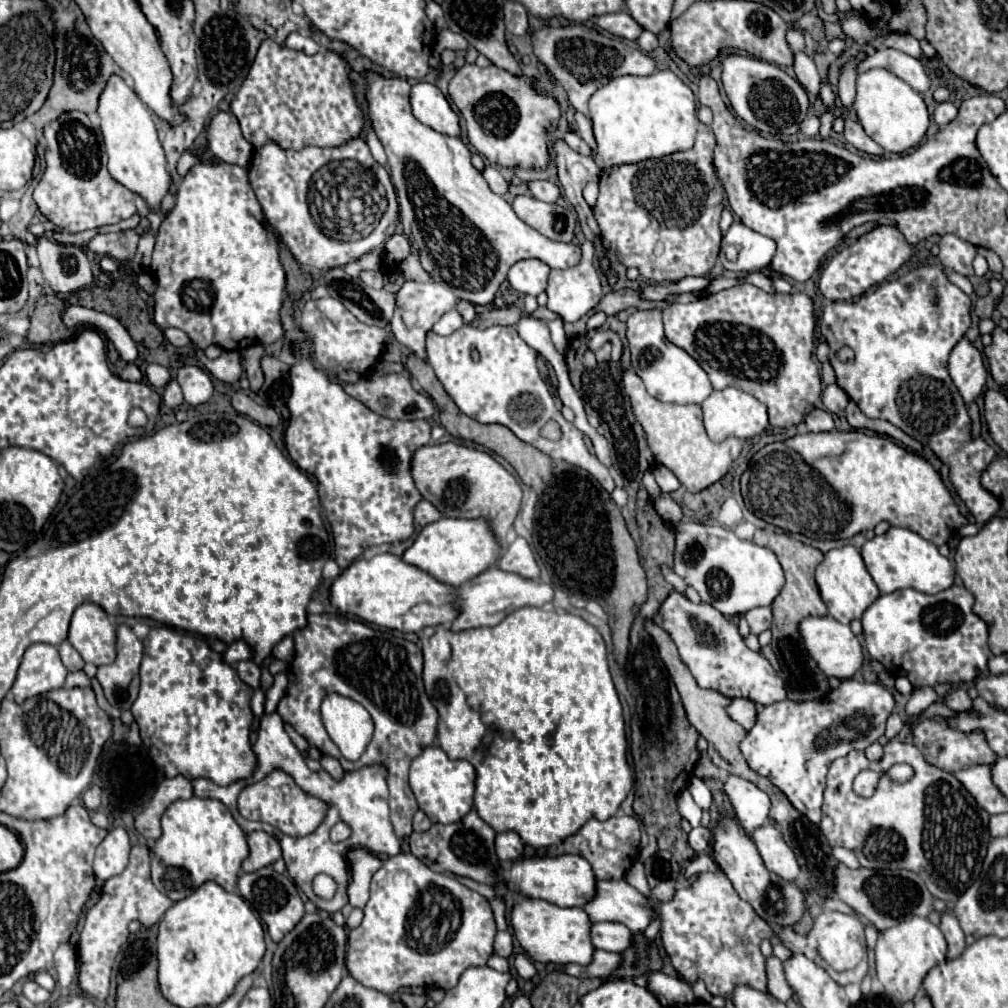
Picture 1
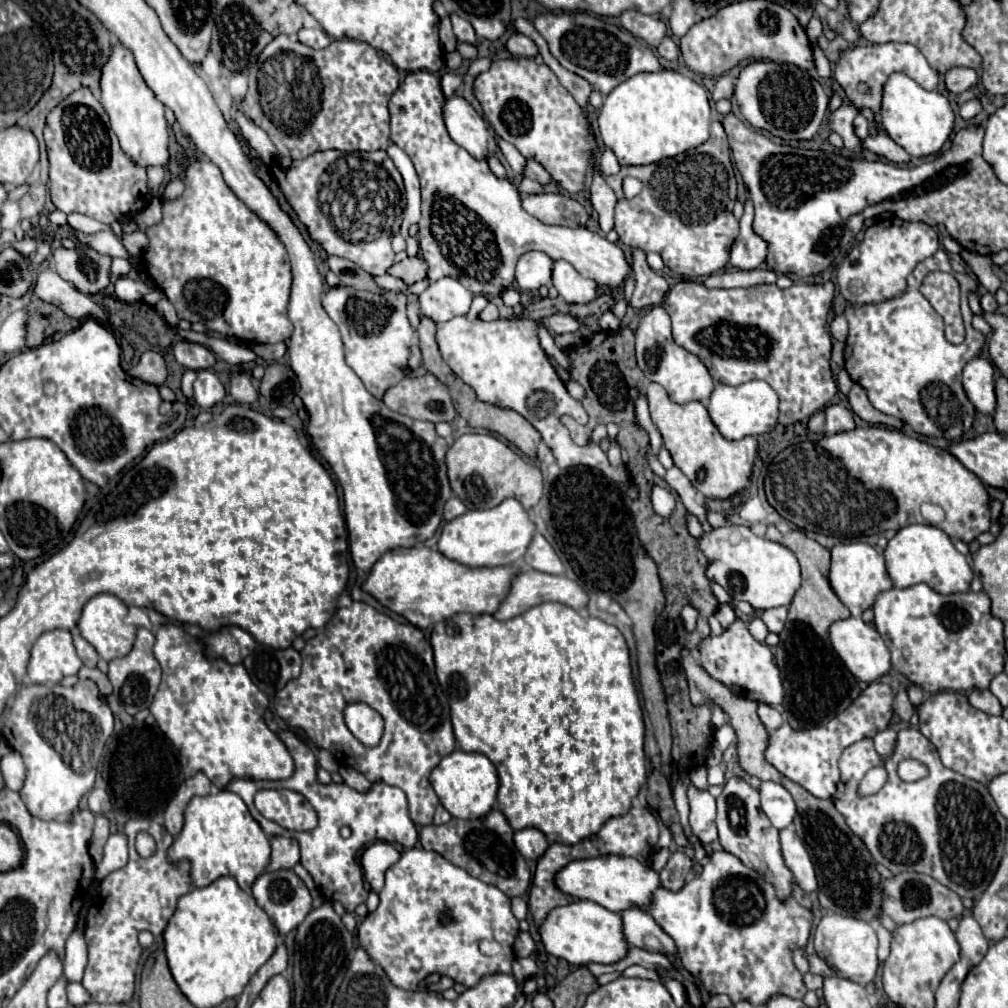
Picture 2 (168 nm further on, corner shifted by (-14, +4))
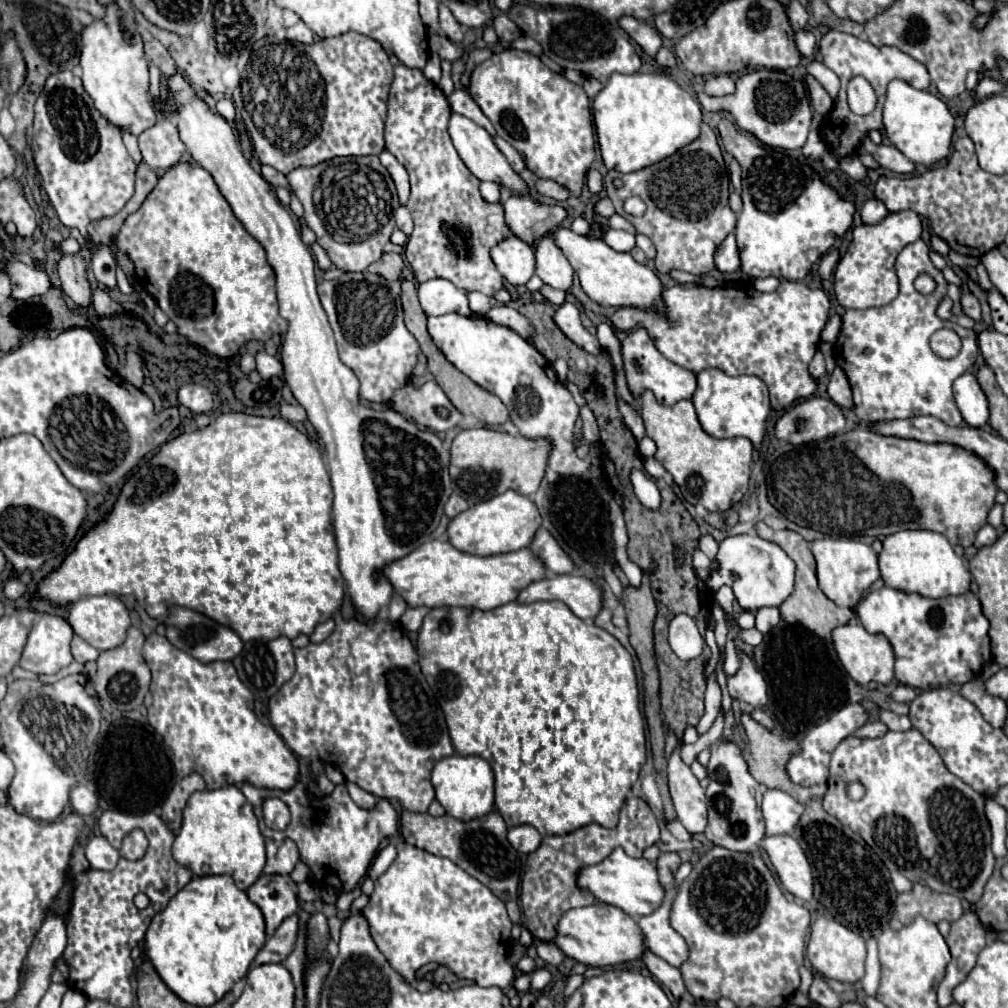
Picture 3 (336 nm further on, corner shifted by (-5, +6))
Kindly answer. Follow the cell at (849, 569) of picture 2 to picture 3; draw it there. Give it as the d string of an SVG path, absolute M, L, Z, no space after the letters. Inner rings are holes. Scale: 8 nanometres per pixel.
M823 538L813 542L813 556L817 560L817 578L819 588L827 598L831 598L837 606L855 608L861 600L863 590L867 590L879 578L877 554L871 546L851 540L851 538Z

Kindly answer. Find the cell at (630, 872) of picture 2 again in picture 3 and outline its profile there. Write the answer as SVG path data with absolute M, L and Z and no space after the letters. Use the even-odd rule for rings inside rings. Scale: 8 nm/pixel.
M615 848L603 862L585 866L577 872L577 886L591 892L599 902L621 908L631 918L651 914L663 900L663 886L657 880L657 870L645 858L631 858L623 848Z

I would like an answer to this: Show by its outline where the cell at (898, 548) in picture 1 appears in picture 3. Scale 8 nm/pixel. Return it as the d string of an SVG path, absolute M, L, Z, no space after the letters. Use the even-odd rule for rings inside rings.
M901 530L883 540L879 554L881 578L889 588L903 592L917 592L927 598L943 598L951 594L963 594L969 590L971 574L965 562L955 554L953 546L939 532L931 530Z

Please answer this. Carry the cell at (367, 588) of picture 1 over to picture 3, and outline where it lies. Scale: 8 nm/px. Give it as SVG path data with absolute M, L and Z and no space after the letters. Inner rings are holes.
M429 540L415 548L411 554L393 560L391 564L377 570L377 576L387 578L393 586L393 594L401 596L409 608L463 606L493 610L497 606L513 602L519 594L519 588L525 588L527 584L531 584L531 580L539 580L539 576L545 576L545 568L529 548L483 558L455 550L447 540Z

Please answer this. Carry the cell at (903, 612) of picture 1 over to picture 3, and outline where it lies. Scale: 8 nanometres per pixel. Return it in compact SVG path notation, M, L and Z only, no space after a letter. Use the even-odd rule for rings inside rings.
M883 586L859 602L857 616L867 632L883 634L891 642L895 654L895 678L905 686L927 690L949 684L967 684L981 674L987 662L991 662L991 640L987 634L989 620L983 616L981 602L973 592L947 598L925 598L921 594Z

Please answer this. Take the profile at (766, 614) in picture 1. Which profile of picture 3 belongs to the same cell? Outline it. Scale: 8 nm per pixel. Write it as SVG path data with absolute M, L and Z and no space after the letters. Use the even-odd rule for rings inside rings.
M761 608L755 612L757 616L757 630L767 634L779 622L779 608Z

